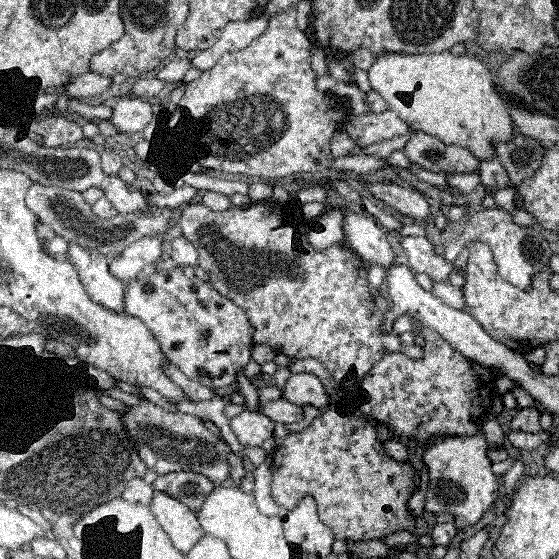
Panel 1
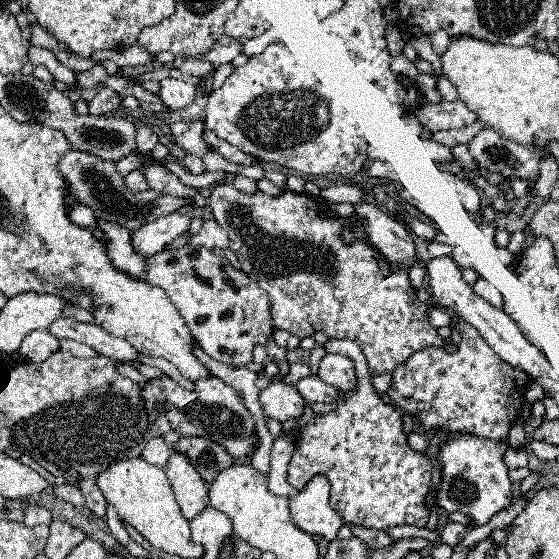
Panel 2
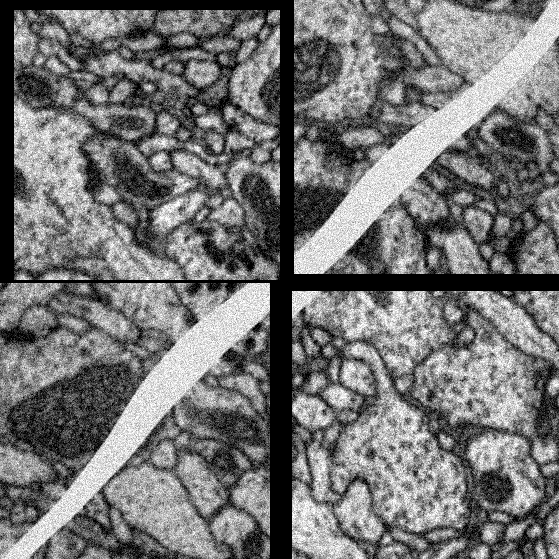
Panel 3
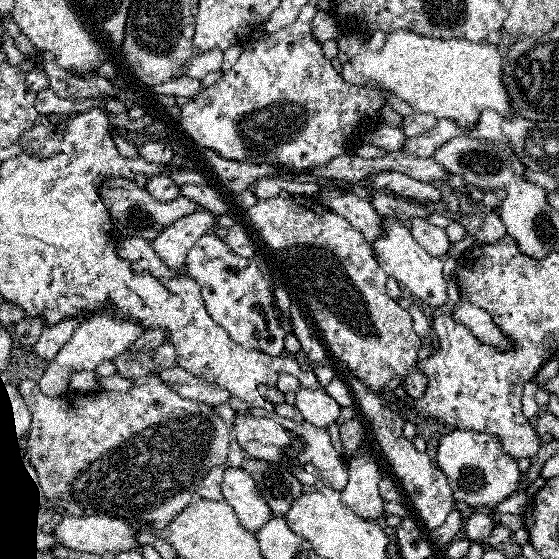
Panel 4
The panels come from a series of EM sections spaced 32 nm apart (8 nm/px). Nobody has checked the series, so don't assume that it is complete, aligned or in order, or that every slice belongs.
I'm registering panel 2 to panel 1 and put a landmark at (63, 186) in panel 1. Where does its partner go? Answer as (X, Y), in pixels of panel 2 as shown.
(98, 154)

